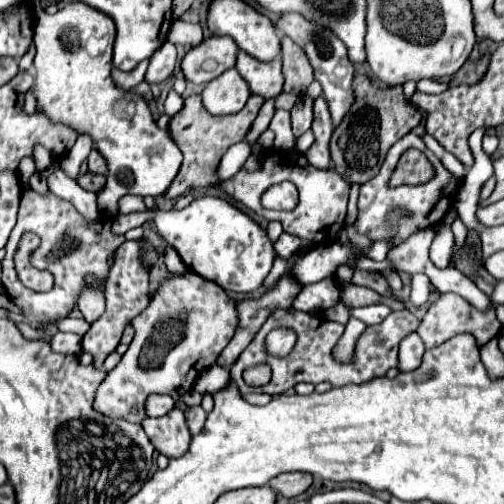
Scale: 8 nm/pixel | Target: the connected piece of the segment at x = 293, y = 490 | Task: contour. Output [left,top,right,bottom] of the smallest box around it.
[269,473,313,497]

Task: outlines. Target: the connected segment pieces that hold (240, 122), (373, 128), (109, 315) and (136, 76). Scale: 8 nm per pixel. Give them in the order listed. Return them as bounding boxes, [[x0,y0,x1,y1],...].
[[163,95,265,199],[331,75,421,185],[83,241,155,369],[111,59,149,89]]

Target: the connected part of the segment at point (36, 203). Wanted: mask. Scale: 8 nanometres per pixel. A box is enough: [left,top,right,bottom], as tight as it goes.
[1,191,125,325]

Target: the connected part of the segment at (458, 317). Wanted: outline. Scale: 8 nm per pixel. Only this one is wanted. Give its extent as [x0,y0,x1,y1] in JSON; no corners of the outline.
[417,293,501,349]

